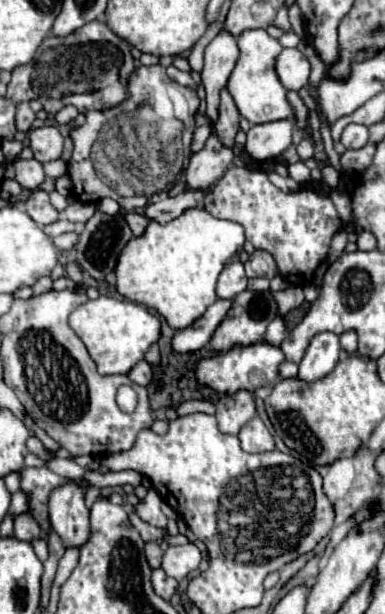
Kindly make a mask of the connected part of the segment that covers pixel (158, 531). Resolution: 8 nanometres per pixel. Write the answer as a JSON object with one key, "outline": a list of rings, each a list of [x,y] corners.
{"outline":[[[131,512],[129,514],[129,520],[131,520],[131,524],[139,530],[139,534],[141,534],[141,538],[145,540],[145,542],[157,542],[157,540],[165,540],[167,544],[171,544],[171,546],[177,546],[177,544],[187,544],[189,540],[187,540],[187,536],[183,536],[183,534],[177,534],[177,536],[171,536],[165,528],[155,528],[155,526],[151,526],[151,524],[145,524],[135,512]]]}

